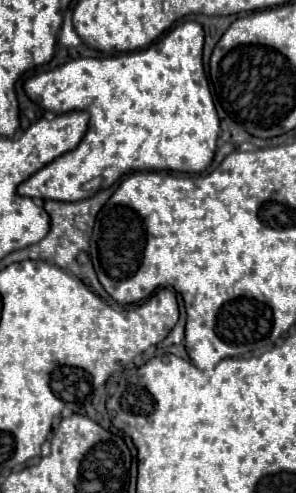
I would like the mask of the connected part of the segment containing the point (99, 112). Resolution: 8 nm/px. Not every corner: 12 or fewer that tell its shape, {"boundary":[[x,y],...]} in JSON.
{"boundary":[[202,26],[28,78],[82,142],[18,194],[76,202],[128,172],[204,172],[220,120]]}

